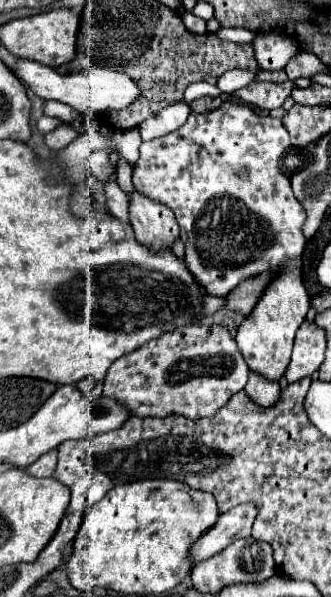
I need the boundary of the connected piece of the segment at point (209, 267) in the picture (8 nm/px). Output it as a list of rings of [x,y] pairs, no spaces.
[[[224,102],[220,108],[214,108],[214,110],[208,110],[208,112],[192,112],[186,120],[186,124],[162,138],[156,138],[156,140],[150,140],[150,142],[144,142],[140,146],[140,160],[138,164],[134,166],[134,174],[132,174],[132,180],[134,180],[134,188],[138,192],[144,192],[144,196],[150,196],[150,200],[158,200],[160,204],[166,204],[178,224],[180,224],[180,232],[182,232],[182,242],[186,246],[186,268],[190,270],[190,274],[194,276],[194,280],[198,280],[198,286],[202,288],[202,292],[206,292],[208,296],[226,296],[230,290],[234,290],[240,282],[260,274],[260,272],[266,272],[270,268],[276,268],[284,258],[288,256],[300,256],[302,250],[304,250],[304,244],[306,244],[306,238],[302,238],[302,224],[306,220],[306,212],[302,208],[302,204],[294,198],[292,194],[292,188],[290,188],[290,180],[282,168],[282,160],[286,158],[286,154],[292,150],[292,144],[290,144],[290,136],[284,128],[284,124],[276,118],[271,116],[260,116],[254,112],[252,106],[248,104],[240,104],[240,102]]]

